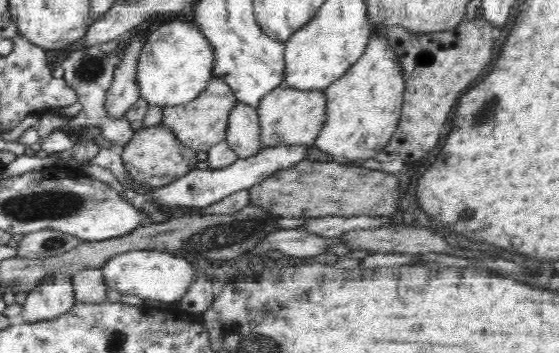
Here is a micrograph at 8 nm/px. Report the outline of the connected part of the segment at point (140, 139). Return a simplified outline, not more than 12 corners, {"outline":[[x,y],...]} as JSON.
{"outline":[[161,122],[121,155],[133,180],[160,188],[197,168],[198,151]]}

